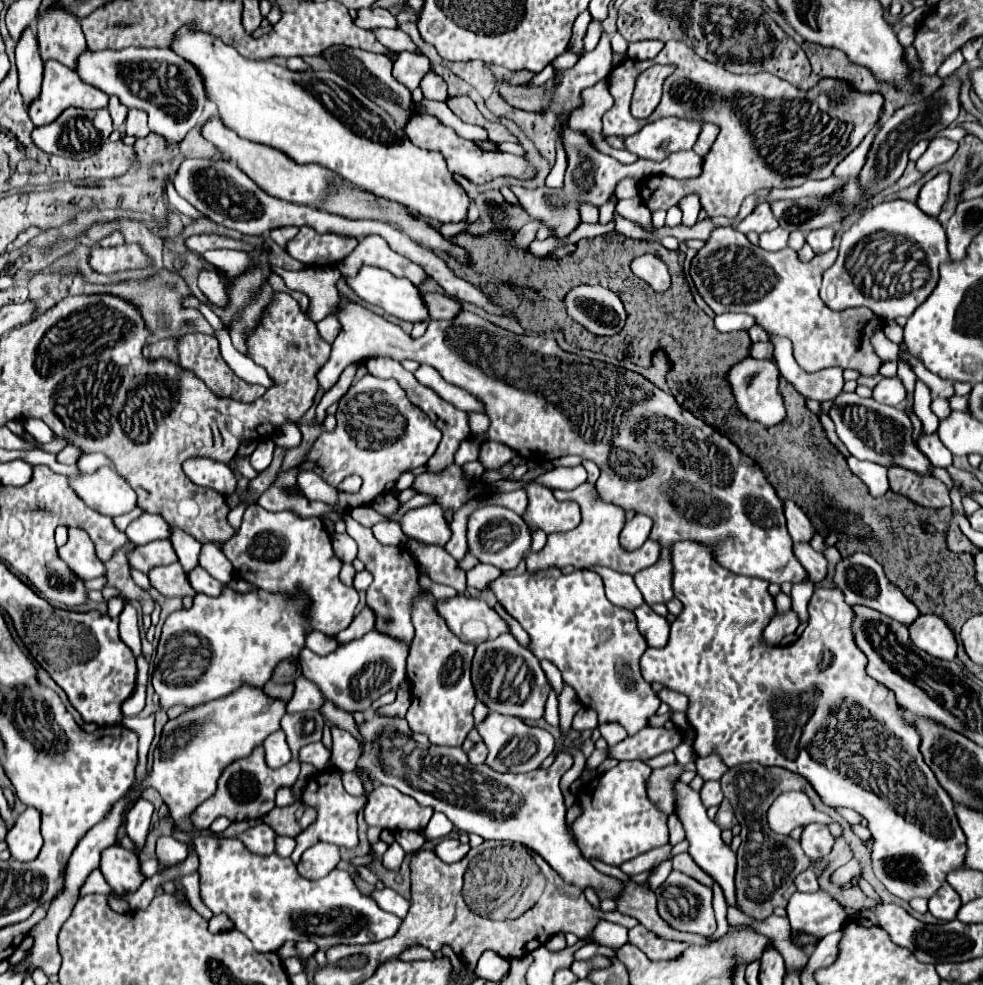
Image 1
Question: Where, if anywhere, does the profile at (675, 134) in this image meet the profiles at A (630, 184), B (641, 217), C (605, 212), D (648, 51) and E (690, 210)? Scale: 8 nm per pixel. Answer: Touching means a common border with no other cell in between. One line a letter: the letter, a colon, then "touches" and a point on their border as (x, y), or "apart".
A: apart
B: apart
C: apart
D: apart
E: apart

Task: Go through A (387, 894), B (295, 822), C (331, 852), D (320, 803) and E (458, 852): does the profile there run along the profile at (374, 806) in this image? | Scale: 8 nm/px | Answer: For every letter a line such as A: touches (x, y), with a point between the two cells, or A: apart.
A: apart
B: apart
C: apart
D: touches (366, 800)
E: apart

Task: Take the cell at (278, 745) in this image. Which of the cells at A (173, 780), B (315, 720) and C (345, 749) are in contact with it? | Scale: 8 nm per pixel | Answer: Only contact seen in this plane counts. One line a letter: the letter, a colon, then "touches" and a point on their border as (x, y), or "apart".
A: touches (269, 735)
B: touches (287, 743)
C: apart

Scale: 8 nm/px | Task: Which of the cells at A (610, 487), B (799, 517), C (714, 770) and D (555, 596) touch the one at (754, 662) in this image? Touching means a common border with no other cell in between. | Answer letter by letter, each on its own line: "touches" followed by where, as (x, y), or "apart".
A: touches (671, 556)
B: apart
C: touches (715, 755)
D: touches (640, 669)

